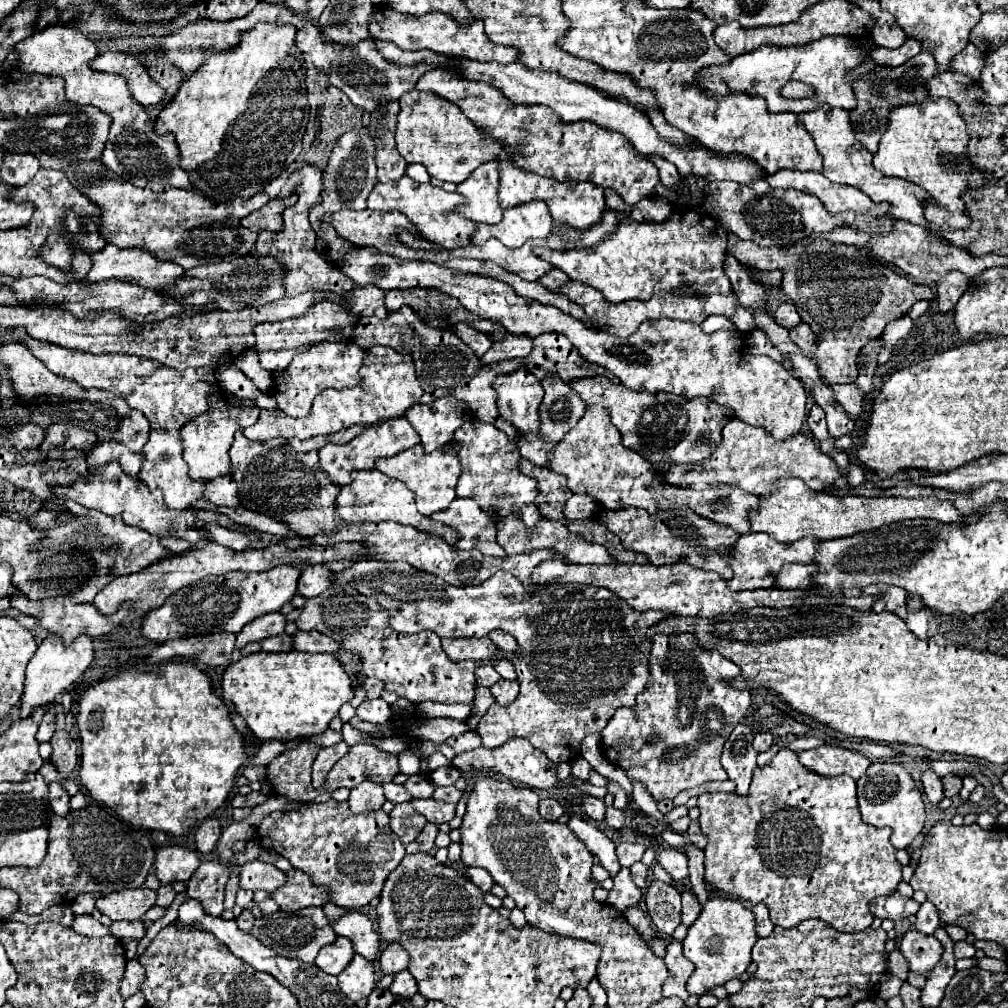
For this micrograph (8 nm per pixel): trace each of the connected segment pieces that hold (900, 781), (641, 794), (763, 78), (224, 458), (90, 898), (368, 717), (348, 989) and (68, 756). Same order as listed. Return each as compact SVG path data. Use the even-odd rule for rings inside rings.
M876 762L866 770L866 774L856 784L858 784L858 806L862 812L862 820L876 828L890 826L892 846L908 848L914 842L914 838L922 832L926 820L922 794L912 776L900 764Z
M634 782L634 802L640 806L640 810L642 810L644 814L648 814L650 818L654 818L658 824L666 824L666 826L668 826L664 814L656 808L654 798L648 794L648 790L646 790L640 782Z
M826 36L816 42L800 44L800 46L778 46L778 44L764 44L752 52L740 54L730 58L724 66L706 68L698 78L698 86L708 96L728 96L730 92L744 92L750 96L760 96L766 100L768 112L808 112L818 108L820 104L830 104L832 108L852 110L856 106L854 92L850 82L846 82L846 74L850 68L858 66L870 52L854 44L850 38L844 36ZM798 80L810 84L814 88L814 98L810 100L786 100L780 96L780 88L790 82Z
M218 386L210 390L208 402L210 402L208 414L196 416L196 420L190 420L182 428L182 450L184 450L184 460L190 468L188 476L192 476L192 480L200 478L206 482L216 476L226 476L230 472L228 450L232 446L236 430L246 428L248 422L256 422L260 414L260 408L252 400L240 400L234 394L220 390Z
M98 894L78 896L78 898L72 902L72 912L74 912L76 916L80 916L80 914L92 914L94 904L96 904L96 898L98 898Z
M382 698L364 700L364 702L356 708L356 714L358 714L360 720L374 724L383 724L391 718L390 706L386 704Z
M358 954L352 958L346 970L338 974L338 986L352 1002L368 998L370 992L374 990L374 984L376 984L374 966L368 960L360 958Z
M54 706L56 710L56 732L50 740L52 746L52 754L50 754L50 762L56 766L58 770L58 780L64 782L72 776L72 772L78 766L78 744L70 738L65 728L65 713L62 712L62 706Z

